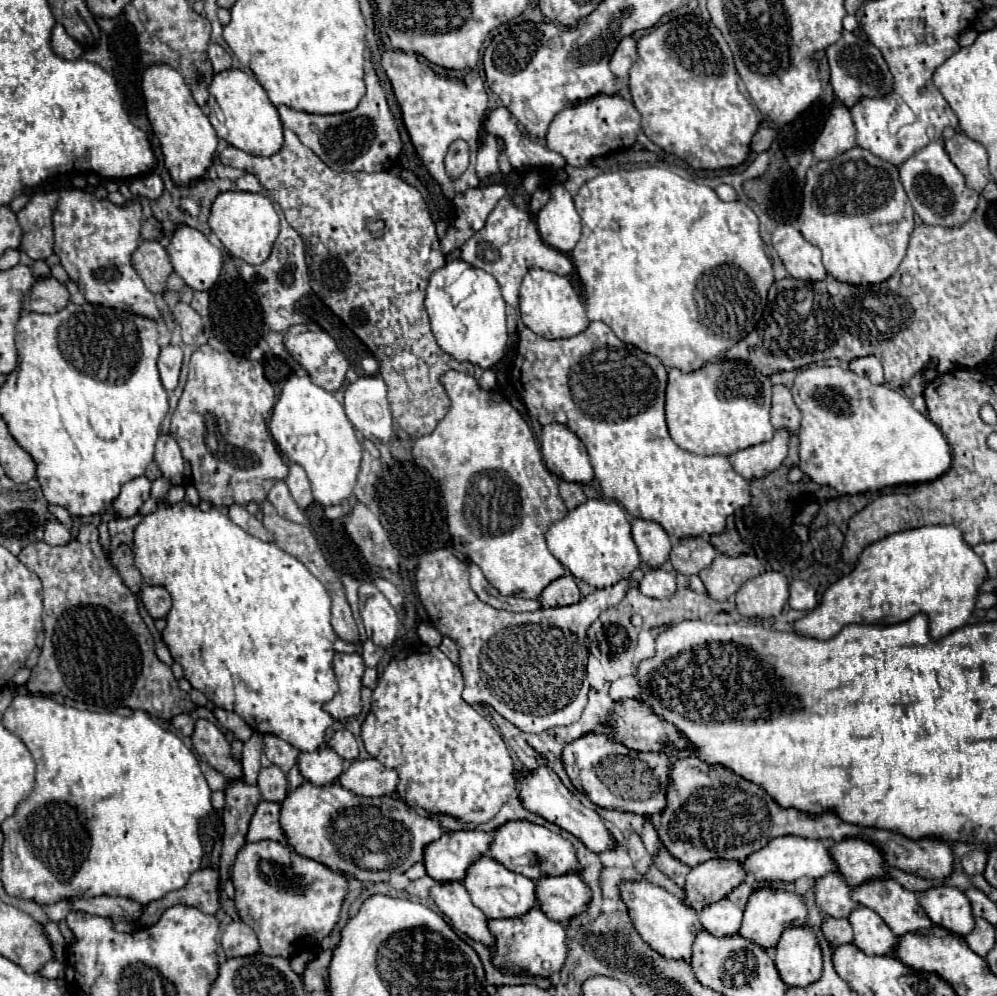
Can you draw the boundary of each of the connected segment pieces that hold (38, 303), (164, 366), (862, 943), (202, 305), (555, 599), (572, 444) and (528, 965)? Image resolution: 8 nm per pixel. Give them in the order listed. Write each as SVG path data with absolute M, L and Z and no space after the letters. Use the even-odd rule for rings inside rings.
M42 278L36 280L30 294L22 300L24 312L44 312L54 314L62 310L68 304L70 296L64 284L60 284L56 278Z
M166 346L166 348L160 350L158 372L160 372L162 386L168 392L172 392L178 386L180 366L182 366L182 348L180 346Z
M858 906L848 916L852 928L854 928L854 944L866 952L866 954L890 954L898 938L892 934L892 930L886 926L886 922L866 906Z
M194 292L192 308L194 308L202 318L208 318L208 314L210 314L210 310L208 310L208 292Z
M562 576L548 584L542 592L542 600L548 606L570 606L580 600L580 590L572 576Z
M546 424L540 434L542 456L546 468L562 480L586 484L594 478L586 446L580 438L562 424Z
M538 906L526 912L520 918L506 920L490 920L490 932L496 938L496 946L492 948L492 962L506 972L528 972L532 976L552 976L558 972L566 960L566 928L560 922L550 920ZM542 962L550 962L550 970L542 968Z

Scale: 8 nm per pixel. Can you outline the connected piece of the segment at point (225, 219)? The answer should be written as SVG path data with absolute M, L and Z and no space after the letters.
M240 190L222 192L214 200L208 224L210 224L212 232L220 238L224 248L234 258L240 258L248 264L262 264L270 256L272 244L276 242L278 232L280 232L280 218L278 218L270 198L264 194L240 192Z

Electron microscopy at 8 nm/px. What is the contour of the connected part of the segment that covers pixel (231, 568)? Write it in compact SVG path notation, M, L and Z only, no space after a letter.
M160 502L158 510L144 516L142 522L136 526L134 540L136 540L134 564L140 570L144 582L150 586L164 586L172 594L172 610L166 616L168 624L162 630L162 640L168 644L174 662L178 662L184 668L184 678L192 684L192 688L200 690L218 708L236 712L258 734L276 734L302 752L314 752L324 742L326 730L334 724L334 718L328 712L324 712L322 706L330 698L334 698L334 694L338 690L334 670L332 670L332 658L334 658L332 644L338 636L330 624L330 596L328 596L324 584L298 558L280 550L274 542L264 542L260 538L246 534L240 526L236 526L226 514L222 514L216 508L202 512L200 508L186 504L186 502L180 502L176 506L166 506L164 502Z

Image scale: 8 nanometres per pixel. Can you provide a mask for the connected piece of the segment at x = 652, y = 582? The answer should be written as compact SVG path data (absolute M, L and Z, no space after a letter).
M662 568L648 570L640 580L640 592L650 598L672 598L676 592L676 576Z

